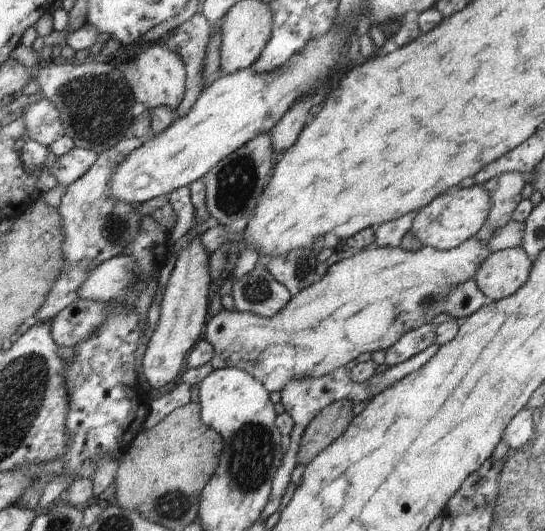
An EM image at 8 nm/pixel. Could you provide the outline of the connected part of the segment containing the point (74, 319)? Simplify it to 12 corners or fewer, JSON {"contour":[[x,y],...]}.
{"contour":[[77,299],[50,323],[57,346],[74,347],[104,321],[106,303]]}

